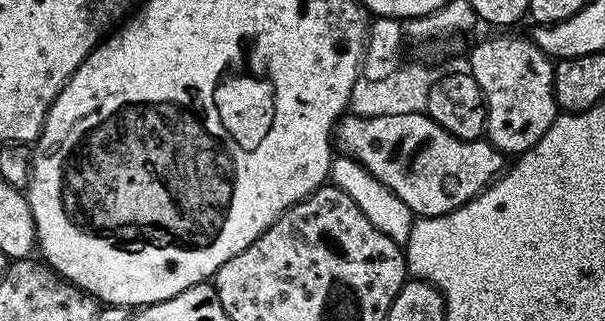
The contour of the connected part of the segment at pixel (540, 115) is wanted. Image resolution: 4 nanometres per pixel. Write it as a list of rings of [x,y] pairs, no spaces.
[[[528,35],[525,36],[489,36],[481,40],[473,48],[473,53],[467,56],[467,68],[479,82],[481,93],[485,96],[485,132],[490,144],[503,154],[520,154],[528,152],[543,134],[553,125],[559,115],[557,99],[553,96],[553,66],[554,61],[535,46]]]

